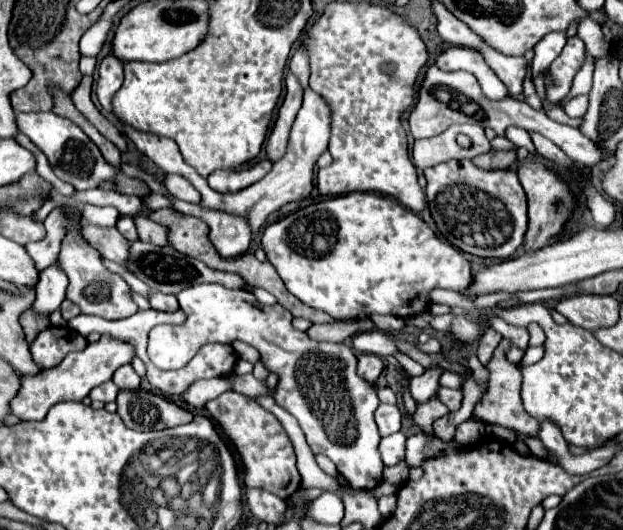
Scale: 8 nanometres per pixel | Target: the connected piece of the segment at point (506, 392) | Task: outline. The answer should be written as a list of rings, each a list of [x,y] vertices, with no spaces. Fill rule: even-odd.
[[[501,339],[501,343],[493,351],[489,363],[485,365],[485,369],[489,371],[489,395],[485,393],[485,397],[477,403],[477,407],[473,411],[473,419],[493,423],[493,425],[501,425],[501,427],[509,427],[509,429],[515,429],[523,435],[537,437],[539,421],[535,417],[531,417],[529,413],[525,413],[525,409],[521,405],[521,395],[519,395],[519,391],[521,391],[521,371],[517,369],[517,365],[513,365],[505,357],[509,347],[511,347],[511,341]]]

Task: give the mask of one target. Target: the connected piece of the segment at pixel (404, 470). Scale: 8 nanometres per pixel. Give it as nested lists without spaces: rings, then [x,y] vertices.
[[[403,461],[403,463],[397,463],[397,465],[393,465],[393,467],[385,467],[385,469],[383,469],[383,479],[385,479],[387,483],[401,485],[401,483],[407,481],[409,471],[411,471],[411,467]]]

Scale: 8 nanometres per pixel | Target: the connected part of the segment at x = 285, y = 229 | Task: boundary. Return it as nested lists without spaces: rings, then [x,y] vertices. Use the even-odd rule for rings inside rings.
[[[349,193],[349,195],[325,199],[321,203],[313,203],[309,207],[303,207],[303,209],[287,215],[287,217],[283,217],[281,221],[267,225],[265,231],[263,231],[263,237],[261,237],[261,245],[263,245],[265,253],[267,253],[267,259],[273,263],[273,267],[279,273],[279,277],[283,279],[285,287],[299,301],[303,301],[305,305],[309,305],[313,309],[321,309],[321,311],[329,313],[335,319],[357,319],[357,317],[369,317],[369,315],[375,315],[375,313],[389,313],[389,315],[403,317],[403,319],[415,317],[415,315],[421,315],[421,313],[427,313],[429,311],[429,305],[431,305],[429,293],[433,289],[449,289],[449,291],[463,293],[471,285],[471,281],[473,281],[471,265],[469,265],[469,261],[465,259],[463,253],[459,253],[451,243],[440,237],[432,229],[429,229],[429,225],[419,215],[415,215],[411,209],[399,205],[391,197],[377,195],[377,193]]]

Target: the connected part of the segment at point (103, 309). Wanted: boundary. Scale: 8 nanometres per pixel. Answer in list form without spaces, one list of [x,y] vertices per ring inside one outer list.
[[[79,219],[69,221],[67,233],[61,243],[59,253],[59,269],[67,275],[67,299],[71,299],[75,305],[79,305],[81,313],[85,315],[97,315],[103,319],[125,319],[137,313],[137,305],[131,299],[131,287],[125,283],[125,279],[113,271],[109,271],[103,265],[103,255],[97,247],[93,247],[81,233],[83,223]]]

